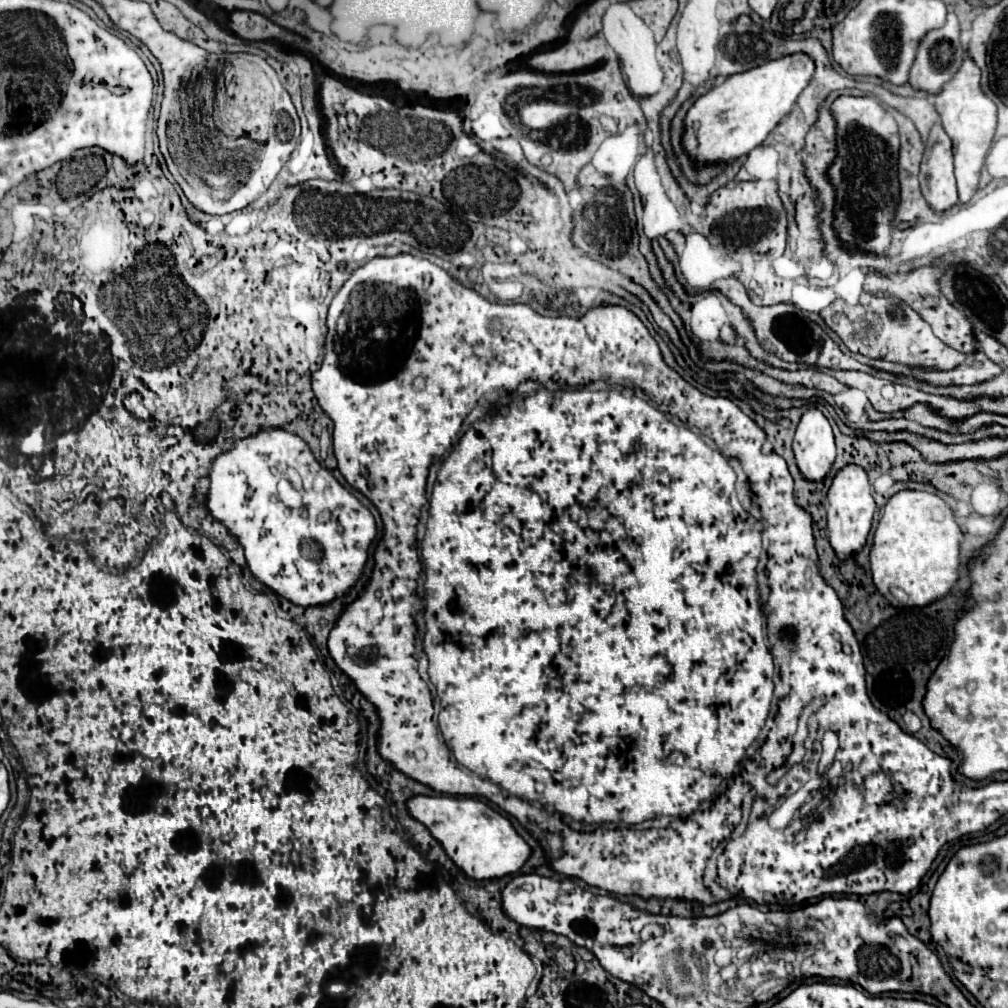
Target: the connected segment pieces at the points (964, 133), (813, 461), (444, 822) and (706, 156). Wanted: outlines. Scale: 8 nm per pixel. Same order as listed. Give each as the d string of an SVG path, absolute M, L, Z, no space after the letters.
M966 52L964 62L958 68L958 72L942 86L942 92L936 94L936 110L942 118L942 126L952 138L952 150L954 150L954 168L956 168L956 180L958 180L958 194L962 202L968 202L972 194L978 190L980 170L984 164L984 158L990 150L990 142L996 130L996 104L982 92L980 88L980 68L972 60L972 56Z
M810 408L802 414L792 450L804 478L822 480L828 474L836 456L836 446L832 426L818 408Z
M412 796L406 800L406 808L414 820L430 830L444 852L458 868L464 870L468 878L492 880L514 874L530 856L530 846L512 828L510 820L480 800L454 796Z
M786 54L778 60L770 60L764 62L756 68L750 68L742 74L732 74L728 76L726 82L714 86L712 90L708 90L704 96L700 96L694 106L688 110L686 114L686 132L682 138L684 150L690 154L690 158L698 164L714 164L720 160L730 160L730 158L740 158L746 156L752 148L760 146L766 136L778 126L778 122L792 110L792 106L796 104L798 96L802 94L802 90L810 84L812 76L814 76L814 60L808 54Z

